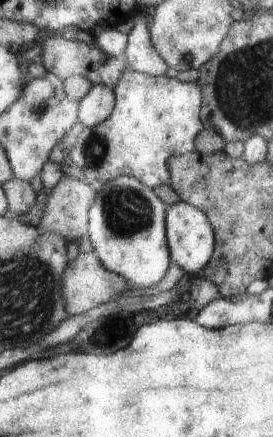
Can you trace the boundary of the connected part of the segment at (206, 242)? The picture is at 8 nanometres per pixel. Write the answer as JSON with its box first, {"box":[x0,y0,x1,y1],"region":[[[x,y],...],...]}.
{"box":[166,201,215,278],"region":[[[184,201],[171,204],[166,219],[168,229],[168,245],[174,262],[190,277],[198,278],[205,268],[205,264],[212,256],[215,245],[214,229],[208,217],[198,207]]]}

